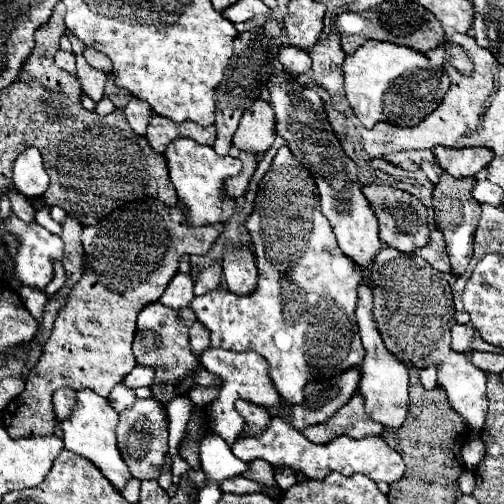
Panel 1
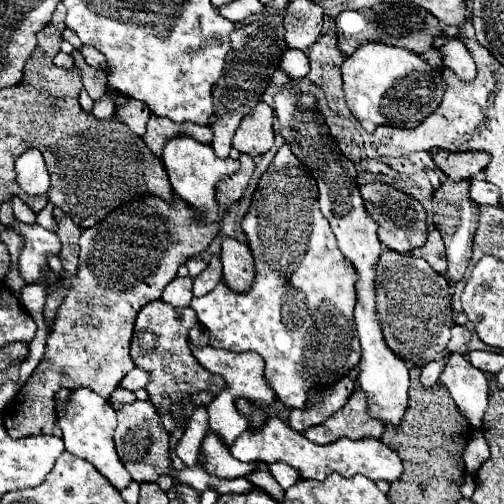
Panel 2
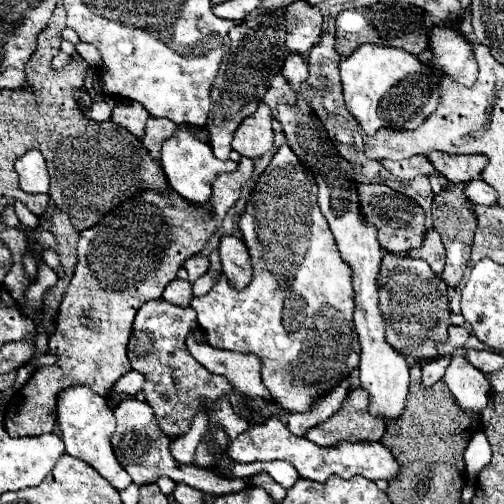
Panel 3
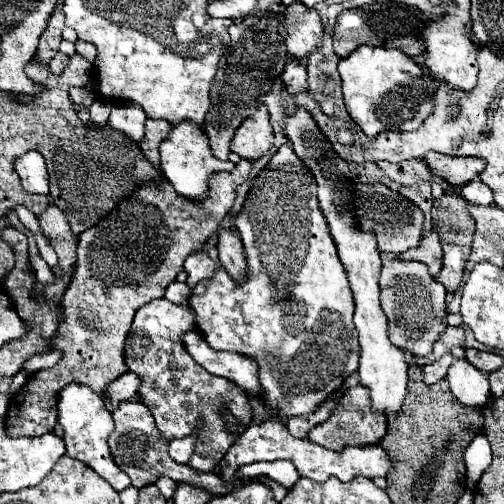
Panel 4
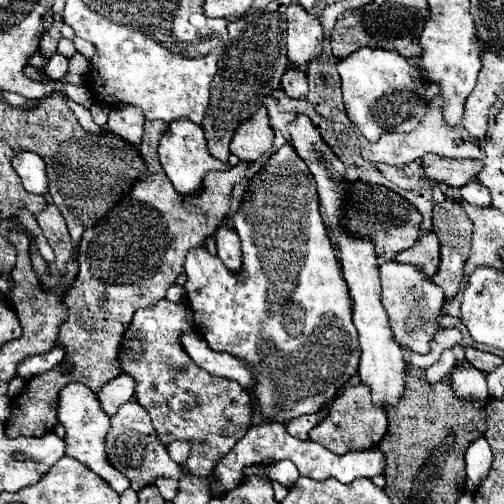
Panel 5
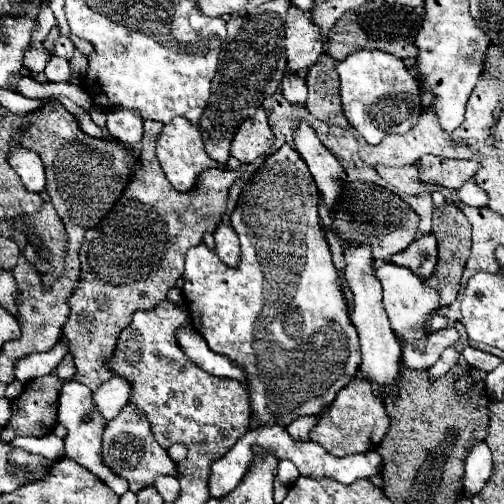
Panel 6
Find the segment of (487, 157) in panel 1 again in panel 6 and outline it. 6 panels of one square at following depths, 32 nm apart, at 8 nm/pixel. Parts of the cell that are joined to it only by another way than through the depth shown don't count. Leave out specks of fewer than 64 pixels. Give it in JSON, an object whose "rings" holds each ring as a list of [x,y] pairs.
{"rings":[[[422,156],[420,158],[420,180],[426,184],[438,184],[446,188],[460,188],[464,182],[474,178],[480,170],[476,160],[446,160],[440,156]]]}

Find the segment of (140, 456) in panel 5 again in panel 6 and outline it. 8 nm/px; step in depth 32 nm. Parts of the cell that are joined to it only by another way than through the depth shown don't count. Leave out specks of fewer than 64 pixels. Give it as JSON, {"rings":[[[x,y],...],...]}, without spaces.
{"rings":[[[126,404],[120,410],[120,414],[108,422],[108,428],[104,432],[104,462],[118,476],[124,476],[128,480],[132,492],[138,492],[138,490],[154,484],[154,480],[158,476],[178,478],[176,462],[172,462],[168,452],[164,448],[160,448],[160,444],[156,442],[152,430],[150,430],[150,422],[148,422],[146,414],[140,412],[140,408],[134,404]]]}

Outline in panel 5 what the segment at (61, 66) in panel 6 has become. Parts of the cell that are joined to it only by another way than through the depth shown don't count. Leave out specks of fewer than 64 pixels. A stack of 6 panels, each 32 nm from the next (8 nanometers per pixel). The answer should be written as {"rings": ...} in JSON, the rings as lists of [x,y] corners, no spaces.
{"rings":[[[54,54],[46,64],[46,74],[54,80],[62,78],[66,74],[66,70],[68,70],[68,58],[62,54]]]}

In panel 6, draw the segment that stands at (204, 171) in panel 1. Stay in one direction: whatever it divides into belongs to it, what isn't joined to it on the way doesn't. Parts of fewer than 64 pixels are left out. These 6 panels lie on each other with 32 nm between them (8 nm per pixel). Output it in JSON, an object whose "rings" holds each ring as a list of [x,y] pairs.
{"rings":[[[176,118],[170,124],[164,126],[164,132],[160,132],[158,142],[156,142],[156,156],[158,162],[166,174],[166,178],[172,182],[172,186],[178,192],[190,192],[196,182],[198,176],[208,170],[208,168],[226,168],[224,164],[218,164],[216,160],[212,160],[206,150],[204,150],[204,140],[202,140],[202,132],[196,124],[192,124],[186,118]]]}

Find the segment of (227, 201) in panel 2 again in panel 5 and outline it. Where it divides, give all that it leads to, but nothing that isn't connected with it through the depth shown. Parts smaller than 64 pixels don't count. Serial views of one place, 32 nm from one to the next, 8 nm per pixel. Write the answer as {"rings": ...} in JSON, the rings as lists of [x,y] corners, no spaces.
{"rings":[[[146,120],[144,126],[144,138],[142,138],[142,158],[146,160],[150,174],[144,176],[132,192],[108,212],[104,220],[100,220],[96,226],[88,228],[80,240],[78,246],[78,274],[74,284],[68,288],[64,296],[64,304],[68,308],[68,318],[60,326],[56,346],[62,346],[66,356],[64,360],[54,366],[52,370],[38,374],[30,378],[24,386],[24,390],[12,398],[10,402],[10,418],[6,420],[6,434],[10,438],[16,436],[42,436],[46,432],[52,432],[56,426],[56,394],[60,388],[64,388],[68,382],[82,382],[92,392],[100,392],[102,384],[114,380],[122,372],[120,364],[120,344],[124,340],[124,332],[128,330],[132,316],[138,308],[146,308],[148,304],[154,304],[156,300],[162,300],[166,296],[168,286],[172,286],[182,272],[184,258],[192,248],[204,246],[206,238],[212,236],[224,216],[230,210],[232,190],[238,182],[242,182],[248,174],[248,162],[240,162],[228,172],[210,172],[204,180],[204,200],[188,200],[188,196],[180,196],[170,180],[164,176],[162,168],[158,166],[158,142],[166,134],[168,124],[162,120]]]}

